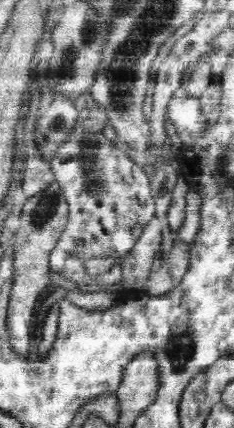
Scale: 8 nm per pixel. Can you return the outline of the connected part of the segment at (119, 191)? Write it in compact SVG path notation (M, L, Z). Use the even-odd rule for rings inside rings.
M84 110L80 112L76 130L70 134L68 142L64 146L53 151L50 160L52 173L56 176L58 184L66 202L69 204L69 217L59 241L55 244L54 250L49 257L49 269L59 276L66 277L68 280L77 284L116 284L122 278L119 260L126 256L140 240L144 226L154 218L156 204L152 198L150 180L146 173L138 169L133 156L122 152L115 147L115 143L108 142L102 136L102 128L106 126L108 118L102 110ZM90 258L116 258L116 262L109 271L102 272L96 276L86 273L84 262Z

